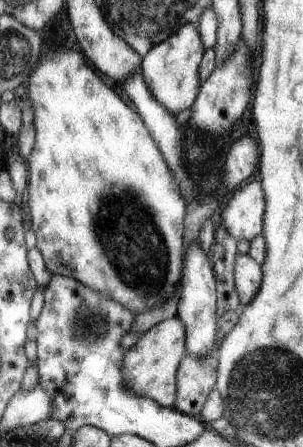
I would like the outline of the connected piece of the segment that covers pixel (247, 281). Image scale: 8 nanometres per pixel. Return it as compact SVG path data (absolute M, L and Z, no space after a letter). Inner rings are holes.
M249 253L240 254L236 258L235 281L240 301L246 305L256 297L263 284L263 266Z

